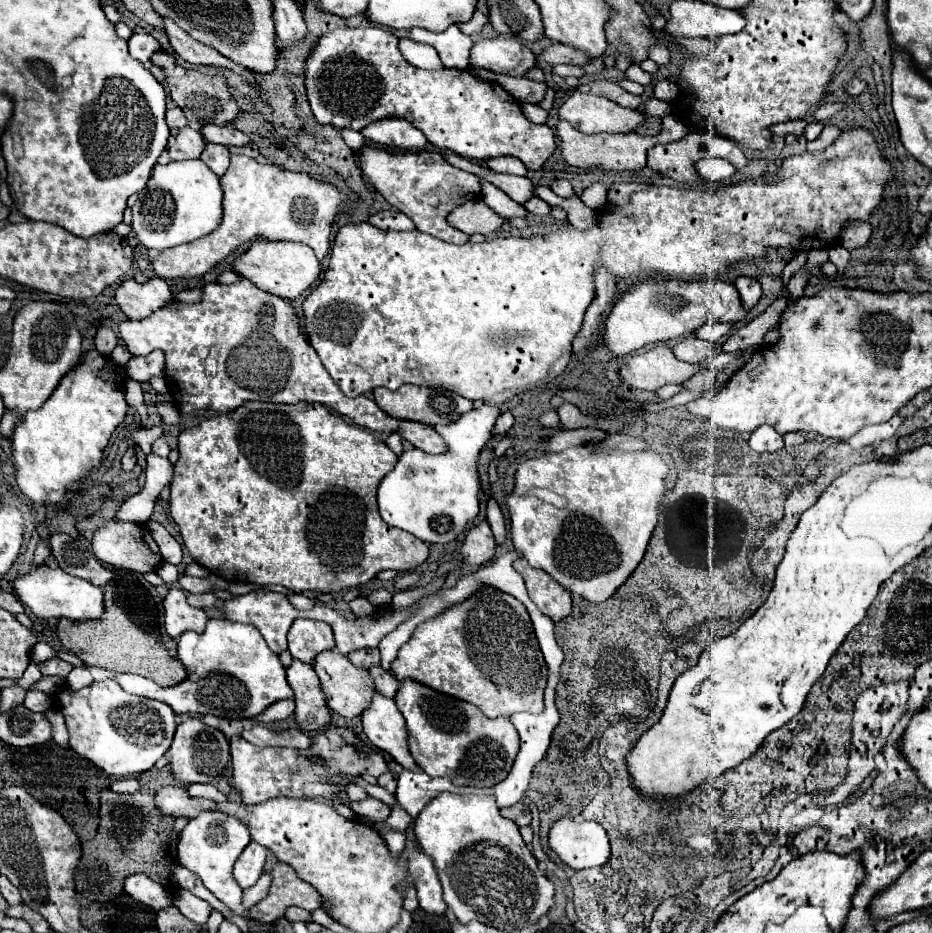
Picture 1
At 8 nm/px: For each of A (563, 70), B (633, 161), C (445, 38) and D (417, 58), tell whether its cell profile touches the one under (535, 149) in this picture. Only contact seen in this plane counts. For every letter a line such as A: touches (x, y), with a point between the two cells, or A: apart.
A: apart
B: touches (556, 139)
C: touches (456, 67)
D: touches (412, 63)

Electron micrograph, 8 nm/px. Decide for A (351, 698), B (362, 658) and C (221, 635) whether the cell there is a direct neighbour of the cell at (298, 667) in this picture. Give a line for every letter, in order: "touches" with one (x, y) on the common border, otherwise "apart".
A: touches (320, 687)
B: apart
C: touches (288, 683)

